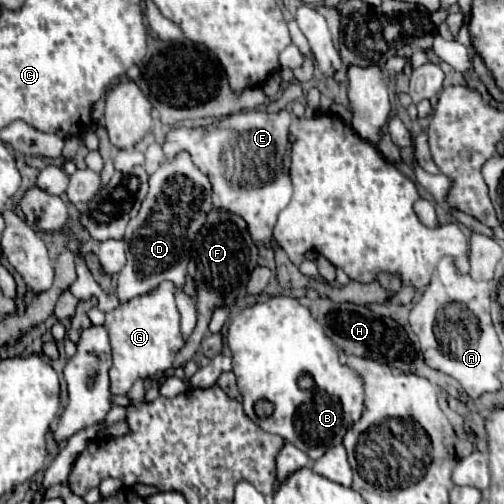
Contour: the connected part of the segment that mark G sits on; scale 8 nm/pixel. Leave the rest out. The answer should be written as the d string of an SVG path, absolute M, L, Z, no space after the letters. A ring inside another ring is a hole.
M163 281L155 293L135 297L127 303L121 303L117 309L107 313L107 333L113 351L111 365L111 391L115 395L125 395L135 379L153 377L167 371L173 365L177 351L183 347L179 311L175 307L175 285Z

